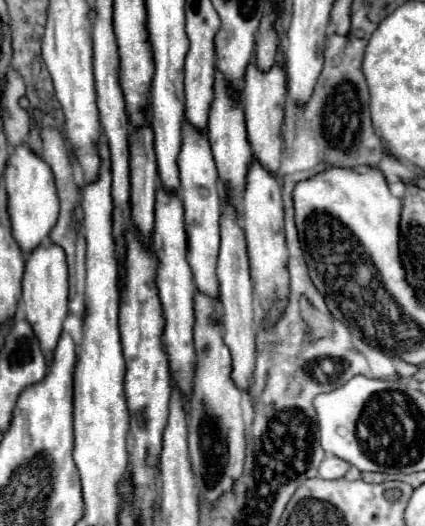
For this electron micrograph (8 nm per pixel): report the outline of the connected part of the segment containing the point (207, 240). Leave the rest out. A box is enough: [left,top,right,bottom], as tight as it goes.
[177,125,221,297]

